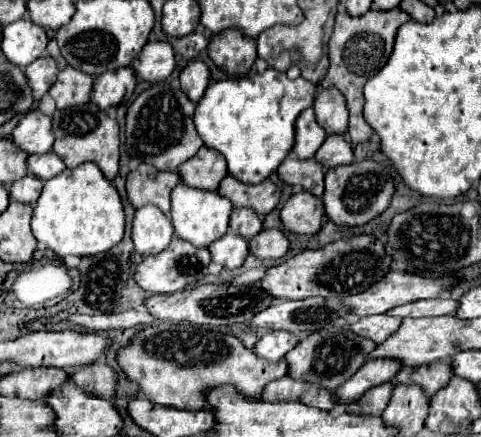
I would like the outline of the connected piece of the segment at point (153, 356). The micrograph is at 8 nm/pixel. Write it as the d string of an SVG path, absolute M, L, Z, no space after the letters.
M160 323L160 325L150 325L140 329L126 347L120 347L116 353L118 365L124 371L124 375L138 383L138 389L156 405L166 405L166 407L176 407L176 409L208 409L204 391L206 387L216 387L216 385L234 385L236 391L244 393L250 399L258 399L264 385L268 385L274 379L280 379L286 375L286 363L284 361L264 361L258 355L252 353L252 349L246 349L234 335L222 335L216 331L208 331L196 325L188 323Z

